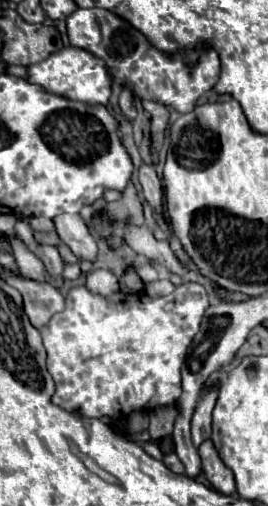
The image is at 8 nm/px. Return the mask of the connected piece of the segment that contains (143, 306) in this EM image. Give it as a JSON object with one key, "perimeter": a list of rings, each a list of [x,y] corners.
{"perimeter":[[[183,283],[171,295],[157,297],[157,299],[151,299],[143,291],[139,291],[139,293],[115,293],[115,295],[103,297],[103,295],[91,293],[85,285],[73,287],[65,297],[65,309],[61,313],[53,315],[49,325],[45,325],[41,329],[43,345],[47,349],[47,369],[49,369],[51,377],[55,379],[55,385],[57,385],[57,391],[53,395],[53,403],[57,403],[59,407],[65,407],[67,411],[81,411],[87,417],[111,417],[111,419],[127,417],[129,411],[135,411],[135,409],[153,409],[153,407],[161,407],[161,405],[173,405],[177,401],[177,395],[181,395],[181,373],[179,373],[181,363],[183,363],[187,349],[193,343],[193,339],[201,327],[201,319],[203,319],[207,309],[209,309],[209,295],[207,295],[205,287],[199,283]]]}

